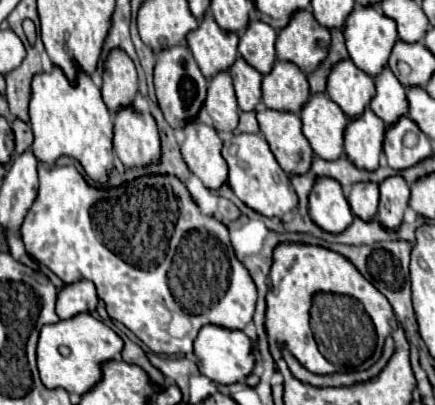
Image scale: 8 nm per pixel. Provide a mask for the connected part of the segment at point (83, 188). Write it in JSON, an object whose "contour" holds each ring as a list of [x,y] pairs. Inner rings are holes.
{"contour":[[[53,164],[51,170],[39,166],[39,192],[25,216],[21,236],[27,252],[53,270],[65,284],[75,284],[81,278],[91,280],[97,286],[97,294],[105,302],[109,316],[123,322],[155,354],[189,354],[193,352],[193,340],[201,326],[215,322],[225,328],[241,330],[253,318],[257,290],[247,268],[233,254],[227,228],[219,220],[201,214],[187,188],[175,176],[139,178],[121,188],[93,188],[75,166],[57,168]],[[163,294],[171,294],[193,322],[193,330],[187,336],[171,338],[167,334],[171,312],[165,306]]]}

